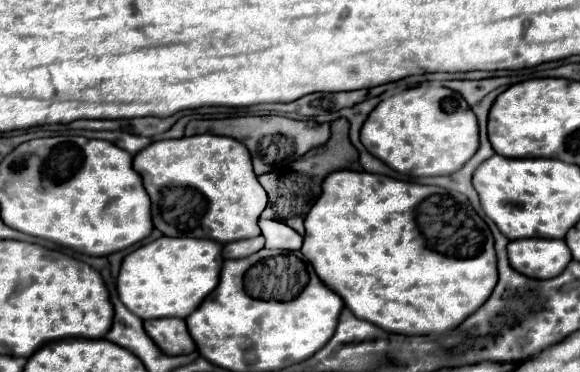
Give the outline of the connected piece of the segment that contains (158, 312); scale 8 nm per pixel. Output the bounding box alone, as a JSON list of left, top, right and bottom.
[116,237,222,319]

